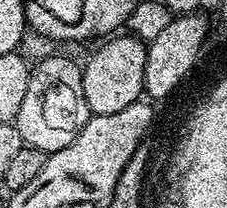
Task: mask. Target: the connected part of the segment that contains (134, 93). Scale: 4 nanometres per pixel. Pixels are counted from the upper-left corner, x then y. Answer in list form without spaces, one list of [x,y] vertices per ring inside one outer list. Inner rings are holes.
[[[113,35],[108,39],[102,40],[101,45],[93,54],[89,57],[89,62],[84,62],[81,74],[83,75],[83,95],[87,95],[87,103],[89,104],[89,112],[93,115],[111,115],[112,113],[118,113],[123,111],[123,107],[127,107],[131,103],[142,100],[143,94],[145,93],[145,68],[147,67],[147,45],[146,42],[140,41],[139,38],[132,35],[124,35],[125,37],[117,37],[121,35]]]

